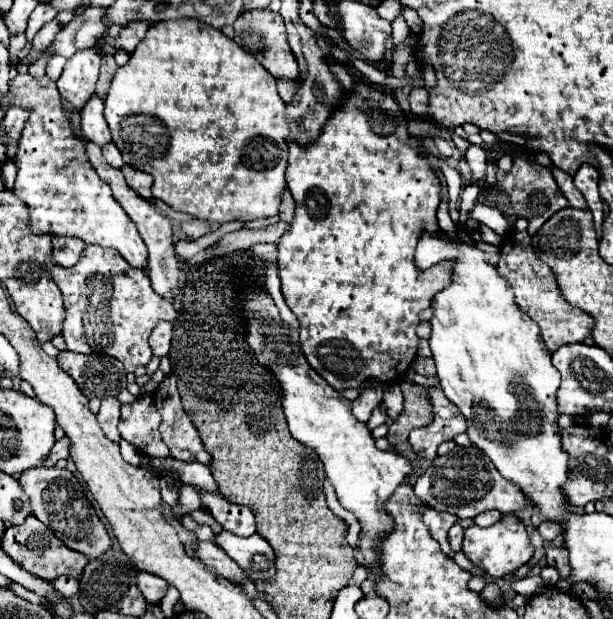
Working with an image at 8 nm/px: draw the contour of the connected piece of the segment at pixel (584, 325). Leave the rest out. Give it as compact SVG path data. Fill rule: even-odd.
M512 229L504 235L504 245L510 245L510 249L502 249L502 251L506 251L506 255L500 255L496 269L498 269L500 277L512 287L512 291L516 295L516 305L540 325L540 333L542 333L546 347L554 353L562 345L580 343L586 337L590 337L594 319L588 313L572 307L564 299L564 295L558 289L556 275L552 273L552 269L548 265L544 265L536 257L532 243L530 243L530 235L526 231Z

